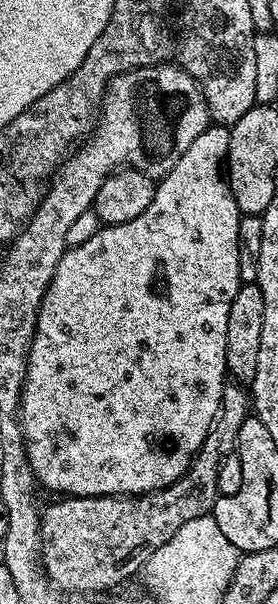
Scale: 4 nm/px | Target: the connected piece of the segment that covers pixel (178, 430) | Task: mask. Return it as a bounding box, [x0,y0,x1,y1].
[18,123,242,498]

